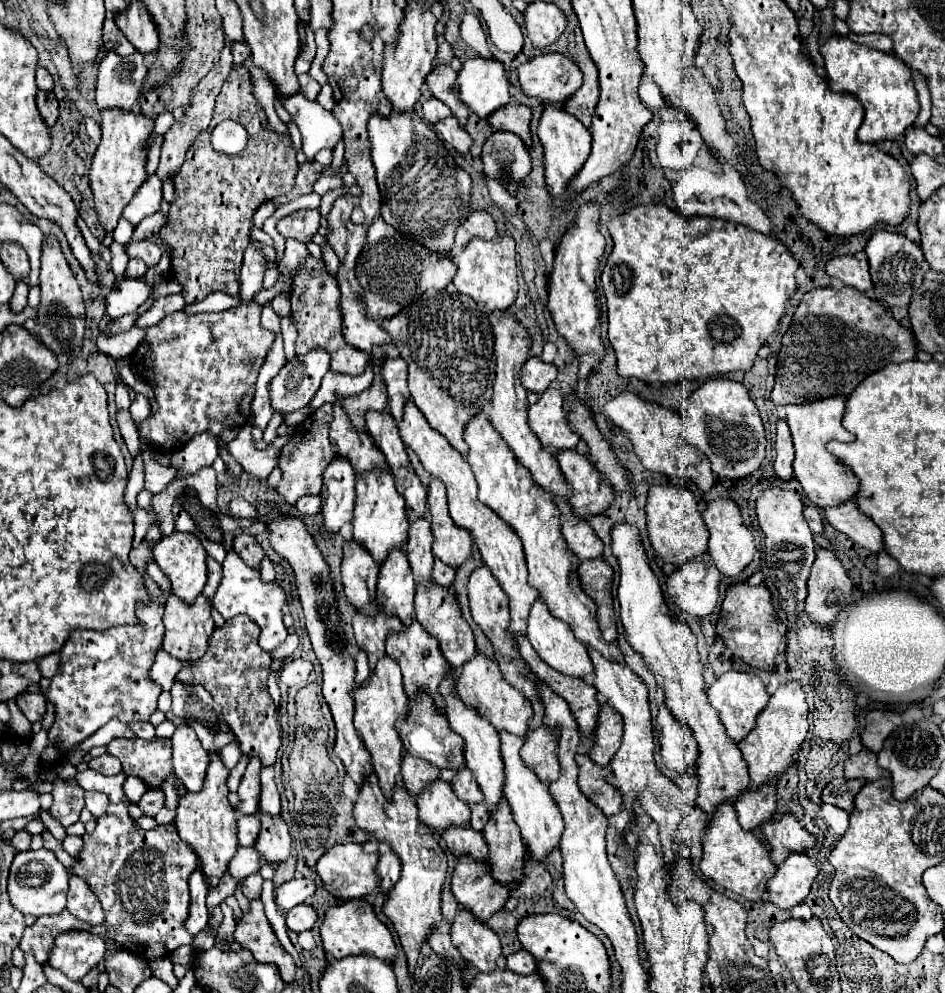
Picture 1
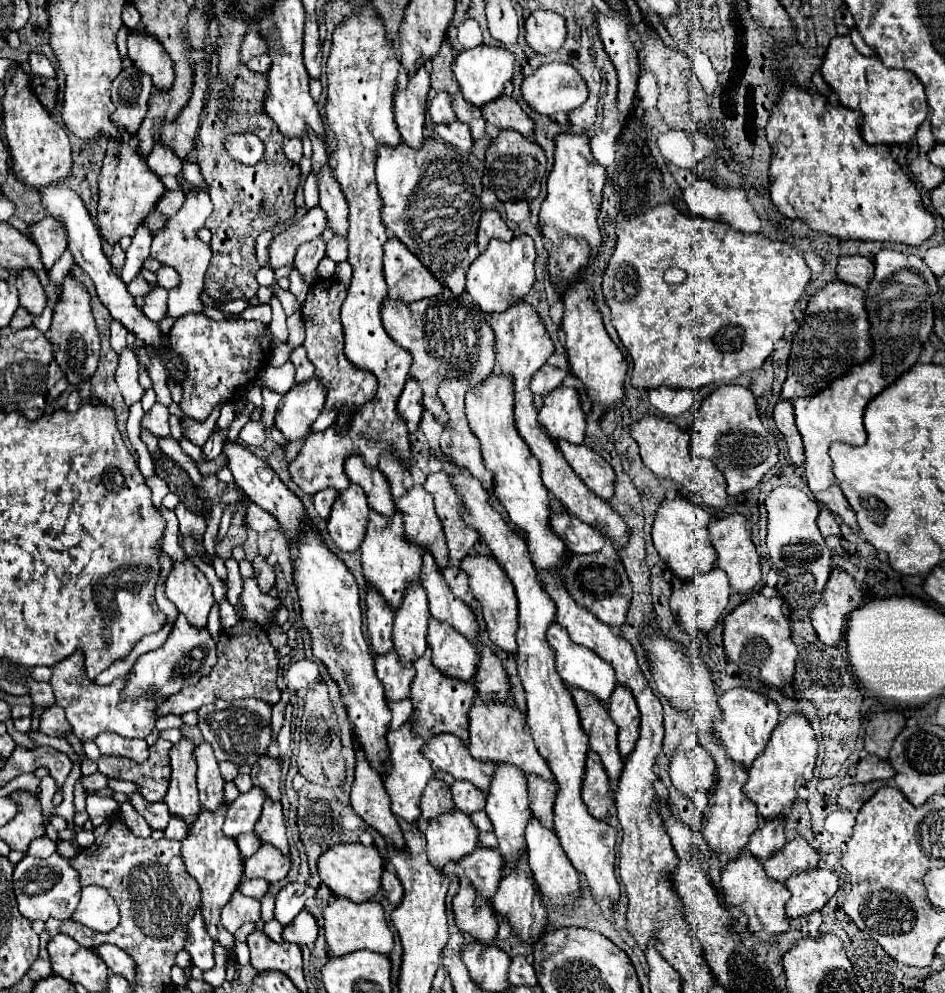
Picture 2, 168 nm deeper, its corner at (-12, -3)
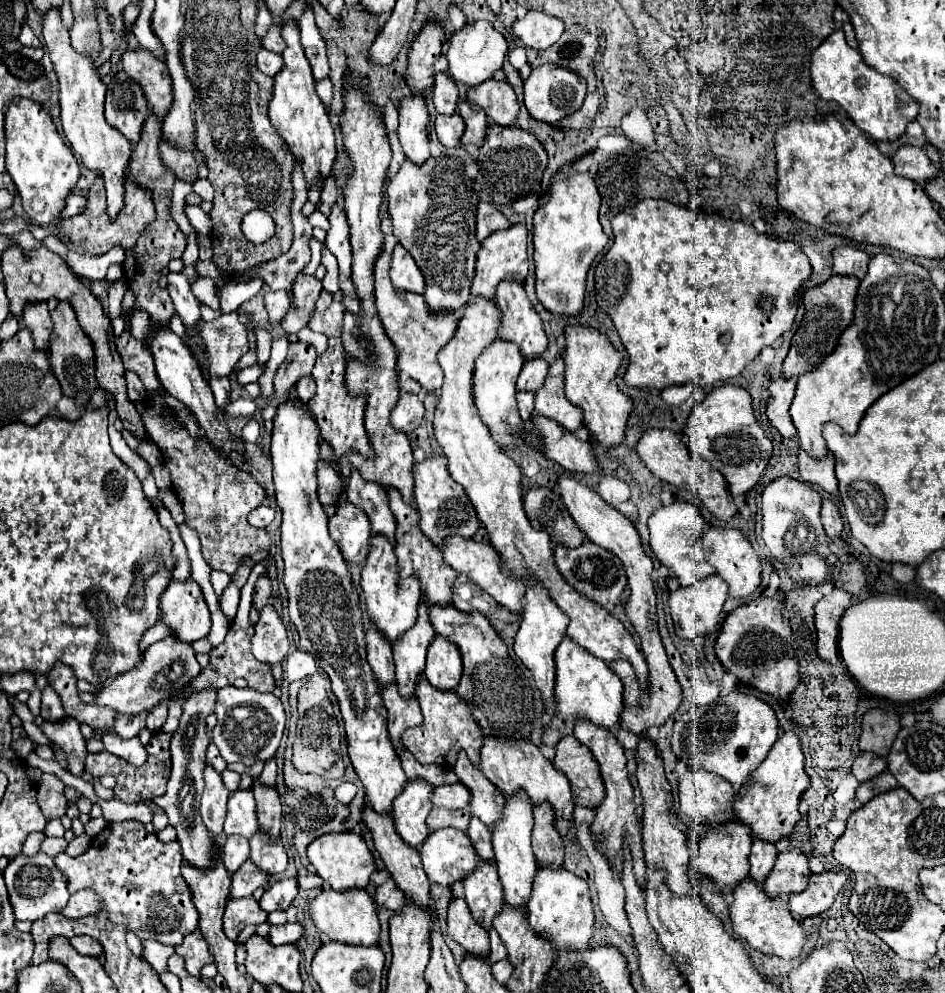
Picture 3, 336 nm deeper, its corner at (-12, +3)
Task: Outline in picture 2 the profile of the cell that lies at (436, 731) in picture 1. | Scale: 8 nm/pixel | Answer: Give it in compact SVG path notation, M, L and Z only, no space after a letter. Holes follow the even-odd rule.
M436 735L422 749L426 759L430 759L434 769L450 773L454 779L464 779L474 783L484 793L488 791L492 771L490 763L478 763L468 751L468 747L456 735Z

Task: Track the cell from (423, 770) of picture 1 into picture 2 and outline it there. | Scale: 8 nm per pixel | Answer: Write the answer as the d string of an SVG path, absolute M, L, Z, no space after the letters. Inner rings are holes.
M432 777L420 799L422 817L428 821L428 819L438 817L440 813L446 813L452 809L454 809L454 803L450 799L450 787L442 779Z

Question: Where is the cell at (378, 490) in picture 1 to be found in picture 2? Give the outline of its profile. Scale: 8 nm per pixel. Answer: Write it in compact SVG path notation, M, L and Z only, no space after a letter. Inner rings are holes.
M376 511L368 513L368 529L366 537L360 545L362 553L362 569L366 583L374 589L378 589L384 599L390 603L392 609L396 609L402 603L402 593L410 581L420 579L420 567L422 567L422 551L418 547L410 547L406 539L402 541L402 515L394 511L390 519L384 515L378 515Z

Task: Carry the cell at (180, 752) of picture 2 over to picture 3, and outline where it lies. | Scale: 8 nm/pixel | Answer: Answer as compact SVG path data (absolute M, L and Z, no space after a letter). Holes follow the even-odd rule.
M202 689L192 693L192 697L184 705L184 715L180 719L180 727L172 737L170 753L172 753L172 773L168 781L168 791L162 797L152 799L152 803L160 805L170 825L176 829L176 839L182 847L182 863L196 867L200 871L208 871L214 867L214 855L216 855L216 843L214 837L210 837L206 825L202 823L202 817L198 813L198 801L204 789L204 777L202 771L206 767L206 747L210 743L206 733L206 717L214 713L214 701L216 701L216 689Z

